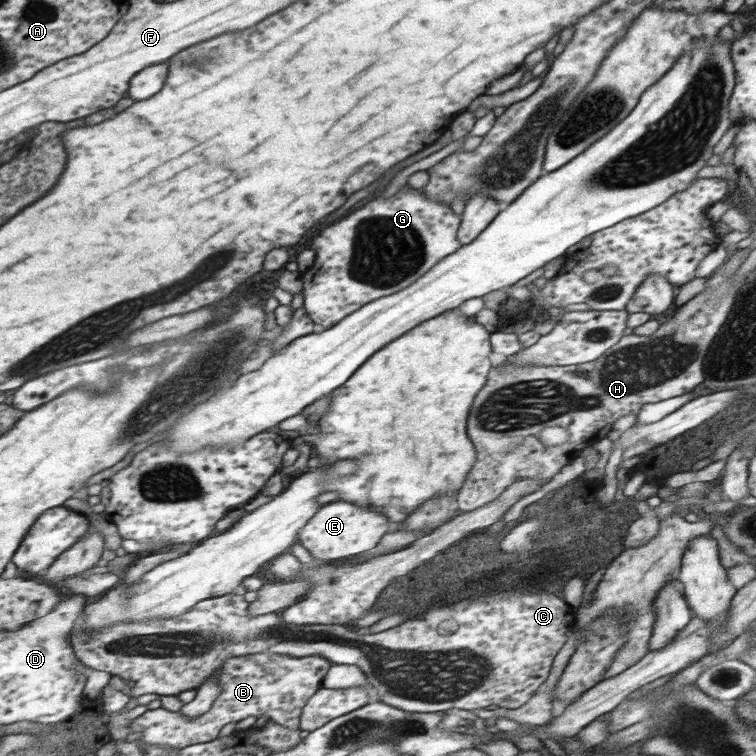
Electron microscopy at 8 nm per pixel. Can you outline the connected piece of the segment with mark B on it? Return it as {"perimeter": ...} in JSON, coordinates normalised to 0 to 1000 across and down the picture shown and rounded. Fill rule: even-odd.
{"perimeter":[[[344,862],[336,866],[306,869],[287,888],[290,915],[282,931],[271,944],[261,950],[239,947],[237,942],[225,942],[214,935],[193,939],[171,958],[167,979],[181,979],[198,985],[220,985],[238,991],[251,984],[276,981],[287,976],[292,960],[303,955],[316,955],[325,947],[351,947],[369,960],[390,966],[397,958],[397,944],[402,931],[418,913],[422,913],[427,897],[439,877],[426,868],[389,869],[374,865]]]}

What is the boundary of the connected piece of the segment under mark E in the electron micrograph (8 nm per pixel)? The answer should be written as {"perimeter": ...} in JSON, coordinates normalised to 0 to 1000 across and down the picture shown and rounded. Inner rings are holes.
{"perimeter":[[[438,664],[425,668],[425,675],[403,692],[393,717],[421,743],[462,738],[493,725],[499,714],[512,704],[512,690],[513,688],[499,680],[493,672],[483,669],[472,672],[472,667],[462,667],[462,664]]]}

